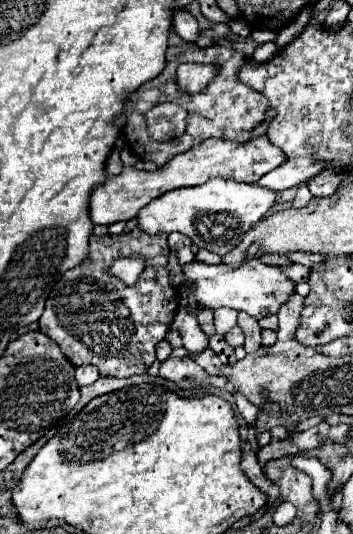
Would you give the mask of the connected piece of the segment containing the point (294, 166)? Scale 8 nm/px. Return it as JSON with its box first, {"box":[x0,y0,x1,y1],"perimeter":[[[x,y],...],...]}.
{"box":[258,158,326,190],"perimeter":[[[296,158],[296,160],[284,162],[276,170],[268,172],[268,176],[260,178],[258,184],[268,186],[272,190],[286,190],[286,188],[308,182],[310,178],[314,178],[322,170],[326,170],[324,162],[318,162],[316,158]]]}

